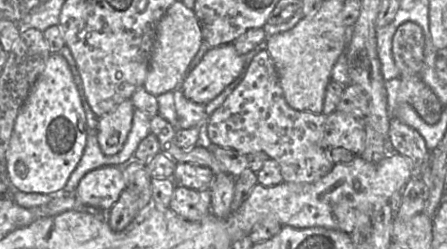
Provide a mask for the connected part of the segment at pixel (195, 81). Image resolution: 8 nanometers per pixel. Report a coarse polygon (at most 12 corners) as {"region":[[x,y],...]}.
{"region":[[211,47],[178,89],[205,106],[237,79],[244,57]]}

